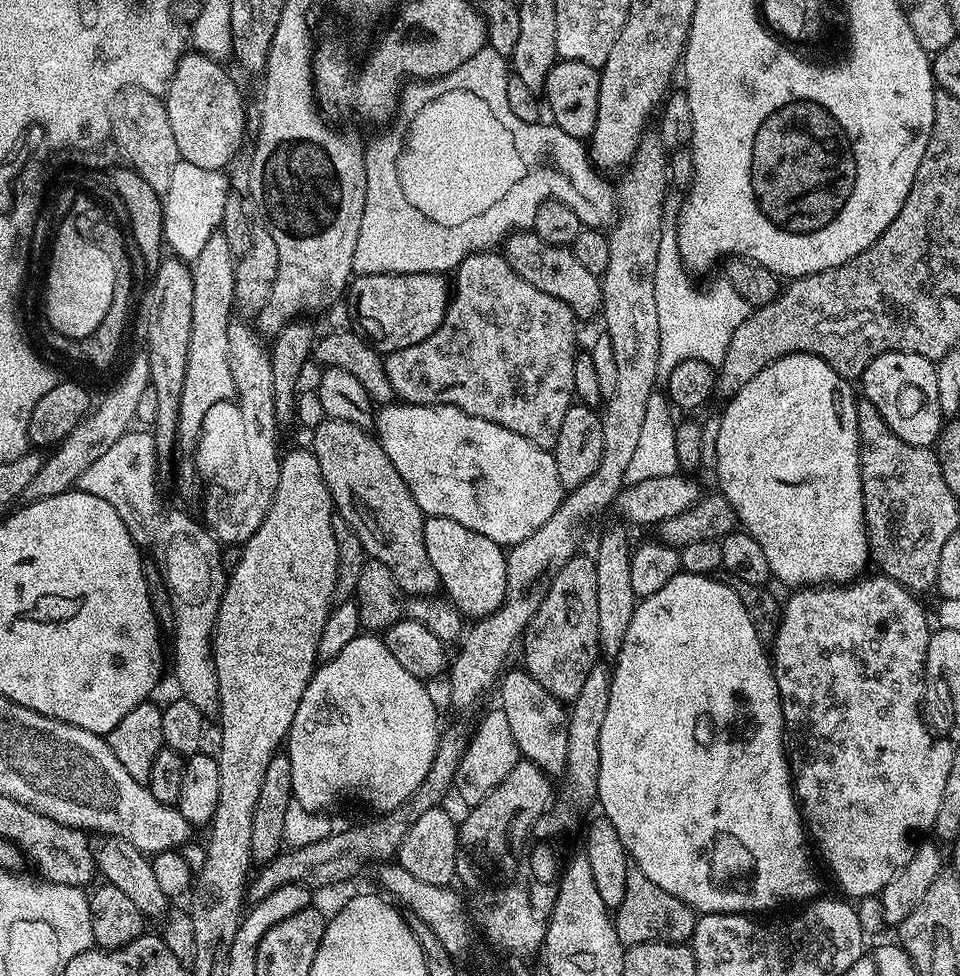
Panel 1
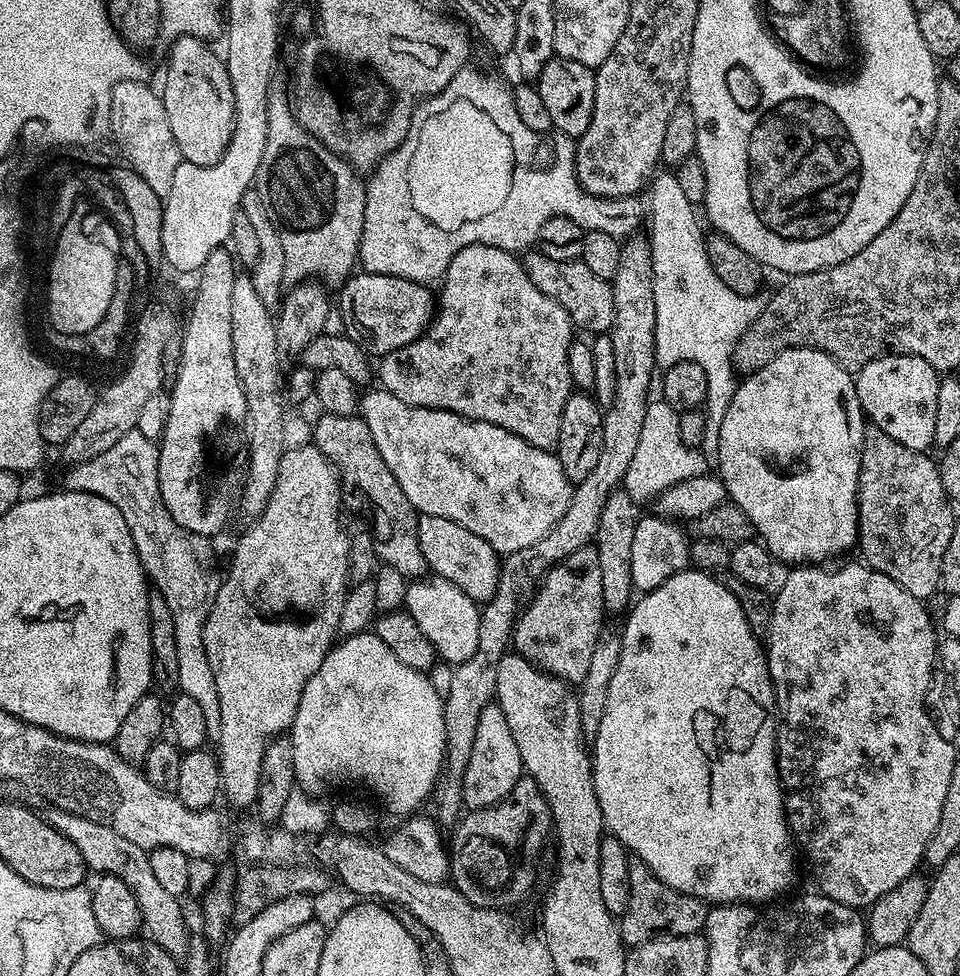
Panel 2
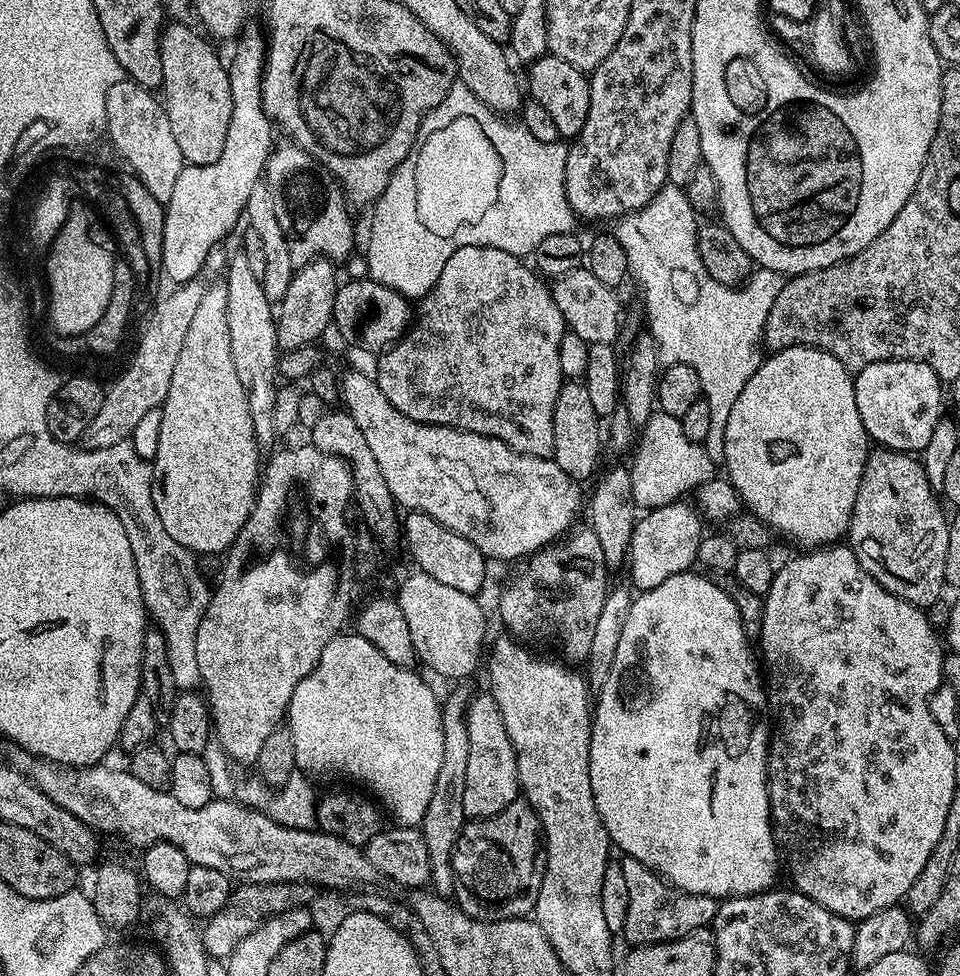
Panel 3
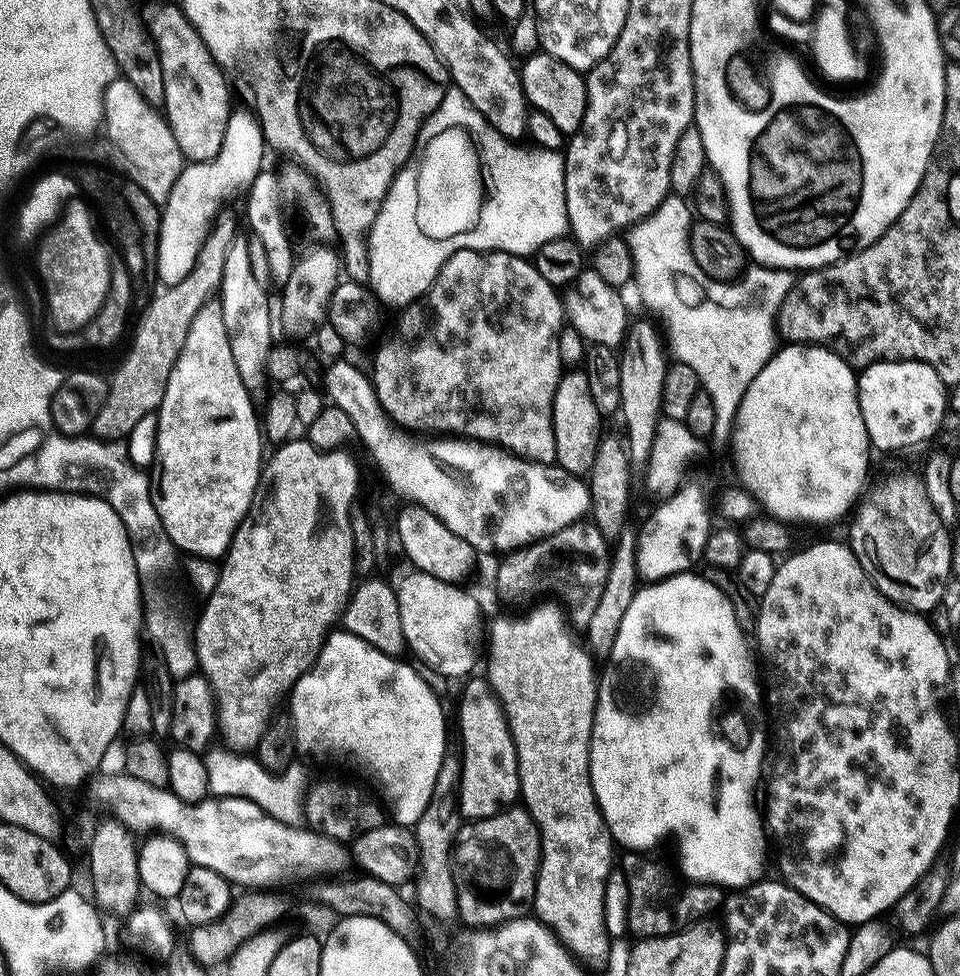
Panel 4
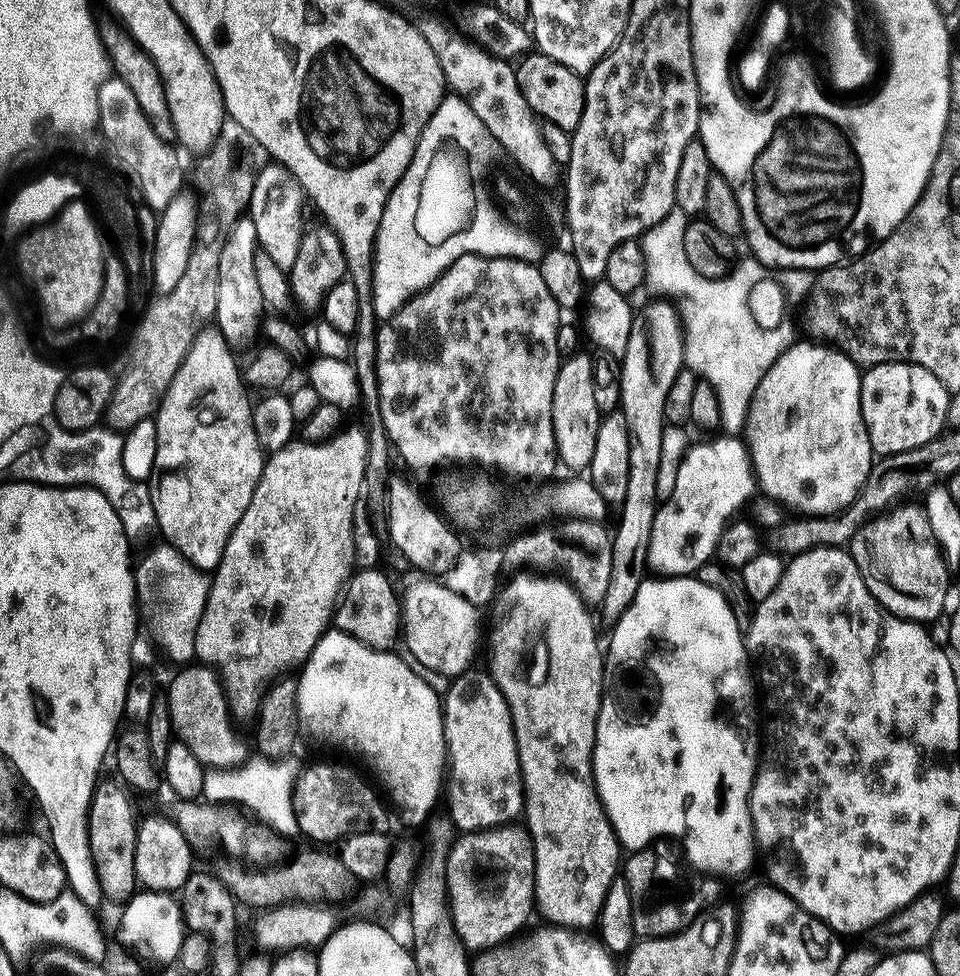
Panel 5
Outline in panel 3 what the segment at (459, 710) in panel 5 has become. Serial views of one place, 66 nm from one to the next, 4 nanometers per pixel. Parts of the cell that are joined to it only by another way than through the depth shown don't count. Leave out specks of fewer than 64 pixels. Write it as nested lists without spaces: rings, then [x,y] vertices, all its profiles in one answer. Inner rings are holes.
[[[491,691],[473,695],[468,702],[466,730],[470,734],[470,758],[466,762],[466,790],[464,791],[464,814],[468,818],[496,816],[521,795],[520,779],[516,769],[516,751],[506,734],[498,702]]]

